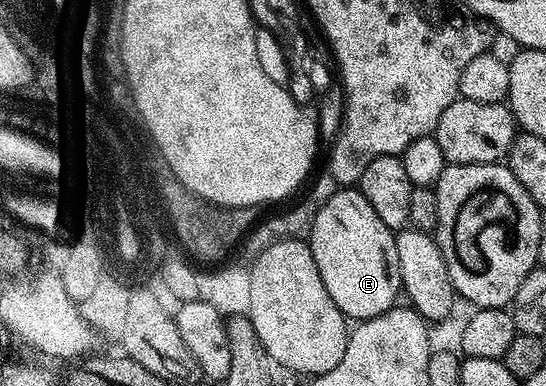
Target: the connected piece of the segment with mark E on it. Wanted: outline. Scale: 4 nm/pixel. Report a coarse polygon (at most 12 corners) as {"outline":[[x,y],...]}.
{"outline":[[355,187],[318,210],[306,242],[349,321],[402,289],[396,232]]}

